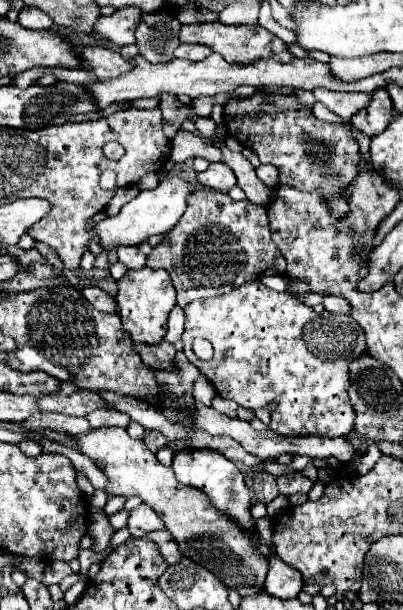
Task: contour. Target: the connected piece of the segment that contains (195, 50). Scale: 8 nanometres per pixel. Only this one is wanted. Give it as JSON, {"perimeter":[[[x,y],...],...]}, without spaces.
{"perimeter":[[[178,45],[174,57],[190,59],[190,61],[202,61],[202,59],[206,59],[210,53],[212,53],[212,51],[210,51],[208,47],[202,47],[202,45]]]}

